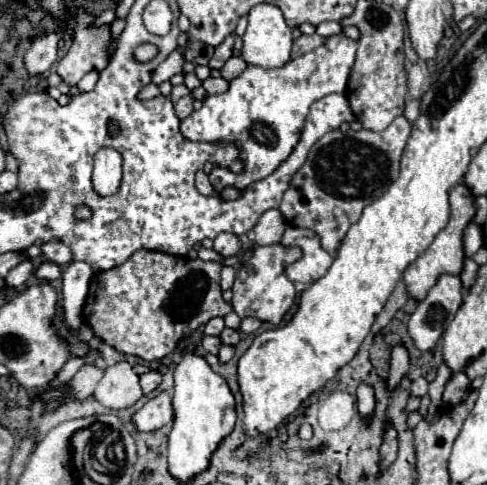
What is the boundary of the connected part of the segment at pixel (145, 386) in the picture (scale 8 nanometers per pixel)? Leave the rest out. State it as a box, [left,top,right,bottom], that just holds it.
[141,369,161,393]

